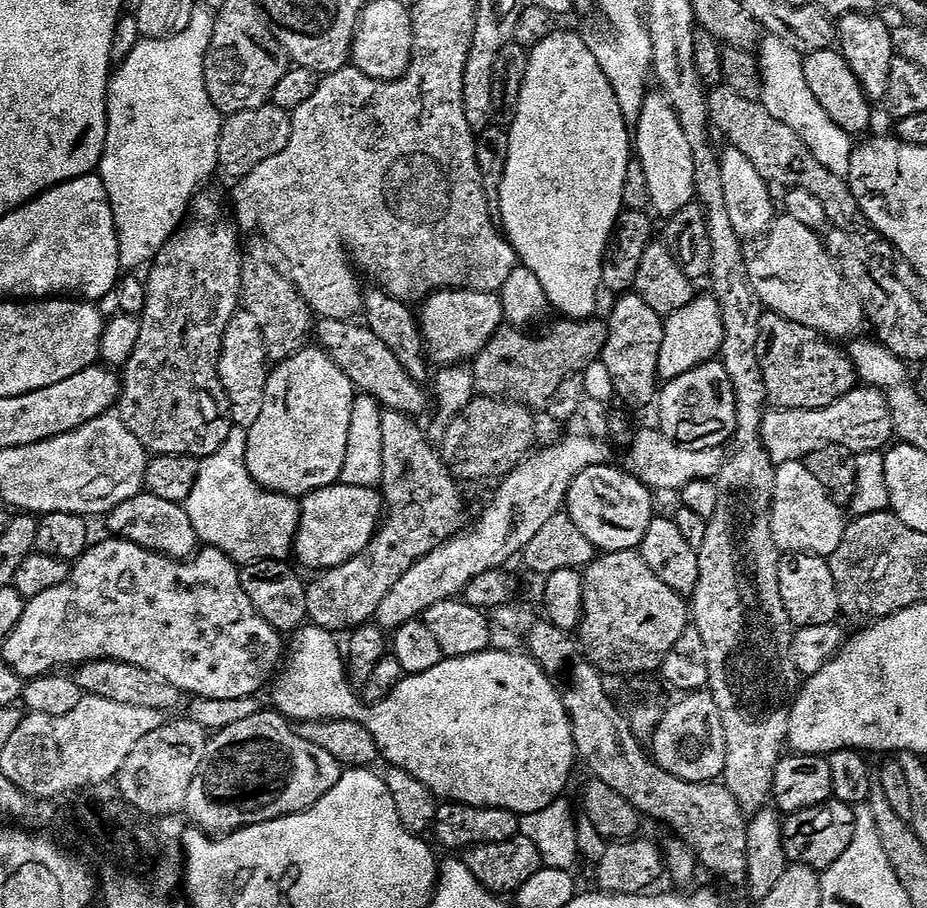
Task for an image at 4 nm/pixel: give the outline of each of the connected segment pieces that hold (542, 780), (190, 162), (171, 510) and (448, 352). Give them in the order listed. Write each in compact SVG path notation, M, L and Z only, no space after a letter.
M489 650L479 652L473 656L454 656L445 658L441 664L434 666L434 670L426 670L426 674L417 676L405 676L398 682L398 686L388 697L381 708L376 708L374 718L370 722L370 734L376 743L377 753L384 756L393 768L406 770L422 786L426 786L441 801L466 806L482 806L483 808L501 808L515 812L517 816L532 814L538 810L545 810L555 800L565 795L564 787L572 776L572 767L578 764L576 755L576 743L572 733L572 719L566 714L566 706L562 706L562 698L558 690L550 682L550 678L540 668L540 665L532 659L531 655L519 656L516 652L496 652Z
M198 6L192 11L192 17L190 18L190 26L186 26L186 30L182 30L178 34L174 34L170 38L162 38L161 40L145 40L141 39L139 44L134 46L134 50L131 50L128 57L124 61L118 64L118 67L111 73L108 82L108 125L106 126L106 146L104 147L104 153L100 159L100 166L98 169L98 175L101 182L106 186L106 194L110 198L110 206L112 207L112 213L114 214L114 222L116 223L116 233L118 234L118 246L120 247L120 266L124 270L140 270L140 268L145 264L145 266L151 265L156 259L156 255L160 253L164 245L172 239L174 233L185 223L186 217L184 217L184 211L189 211L190 205L193 203L194 197L201 191L200 183L211 174L212 171L216 172L219 162L219 136L220 129L224 125L225 117L222 113L217 110L210 102L210 94L206 94L206 82L204 81L204 59L206 58L206 50L210 46L210 38L214 32L214 22L216 21L215 15L209 9Z
M142 491L128 502L115 506L103 517L102 522L109 528L113 537L129 540L159 556L168 556L172 560L187 560L196 555L198 541L194 522L190 522L190 514L183 504L165 502L162 498L154 498L154 494Z
M449 290L435 292L423 301L418 312L420 335L426 355L433 365L456 366L471 361L490 342L492 335L505 323L499 295L491 292Z

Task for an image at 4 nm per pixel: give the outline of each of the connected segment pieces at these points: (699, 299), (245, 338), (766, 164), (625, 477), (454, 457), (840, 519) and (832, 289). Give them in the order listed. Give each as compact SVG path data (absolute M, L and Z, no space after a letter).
M697 295L682 310L664 320L662 348L658 350L657 377L667 382L694 370L700 364L715 361L724 341L724 324L720 321L720 304L715 295Z
M241 310L226 326L220 343L220 359L216 361L216 374L220 377L226 412L235 427L247 430L254 426L254 422L258 422L258 417L262 414L262 398L266 394L269 371L270 361L258 322L255 321L254 314Z
M716 86L707 93L706 103L708 105L708 119L711 127L716 128L728 139L731 147L742 150L746 158L750 158L754 170L762 174L762 178L769 185L784 184L785 189L801 188L810 190L818 202L822 202L822 210L826 210L828 224L836 230L852 230L855 224L865 223L864 214L860 210L860 201L854 198L852 188L845 177L838 174L830 174L818 158L808 149L786 126L786 122L778 122L770 110L766 110L763 103L742 98L742 94L734 94L726 86Z
M611 463L590 466L574 478L568 491L566 514L601 553L631 552L639 549L654 519L653 493L631 471L612 467Z
M477 395L468 403L466 410L447 421L444 445L439 445L438 448L444 465L460 482L510 475L537 447L536 420L532 416L535 416L533 409L527 404L518 404L494 396Z
M791 460L779 465L774 478L772 495L772 515L766 525L773 545L780 547L781 553L809 552L815 556L829 557L842 543L842 534L846 527L845 509L836 504L826 494L826 488L814 474L810 474L804 460Z
M787 214L777 215L763 237L760 249L746 260L748 283L765 309L790 322L813 328L821 336L856 338L866 328L864 307L840 269L817 229L802 226Z

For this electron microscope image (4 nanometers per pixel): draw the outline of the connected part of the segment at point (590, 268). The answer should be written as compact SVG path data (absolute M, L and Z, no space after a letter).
M553 30L542 42L535 44L528 54L526 66L526 78L522 82L520 97L516 103L515 112L511 113L512 128L507 129L508 150L502 160L502 172L504 177L500 180L500 212L498 208L498 220L502 225L503 235L516 251L522 264L534 272L535 277L542 282L542 288L546 292L546 298L553 309L560 311L561 317L570 320L586 320L597 315L596 299L602 293L602 266L604 265L604 251L608 245L608 236L616 225L616 220L622 211L624 198L624 179L630 153L634 144L630 139L630 125L624 121L622 106L618 106L618 98L614 94L614 86L602 74L602 66L598 66L598 58L590 50L587 39L576 32L560 32Z

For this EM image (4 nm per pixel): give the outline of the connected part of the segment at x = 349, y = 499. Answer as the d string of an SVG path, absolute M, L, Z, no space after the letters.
M337 482L322 490L312 491L301 499L299 530L296 531L296 541L293 544L295 561L297 559L313 572L328 571L334 566L344 565L371 542L382 522L383 513L383 495L376 488L354 487Z

